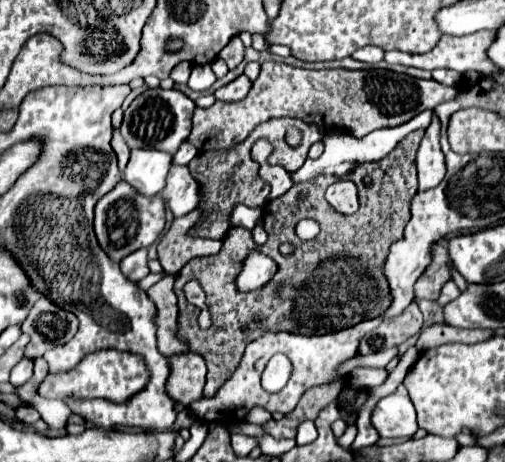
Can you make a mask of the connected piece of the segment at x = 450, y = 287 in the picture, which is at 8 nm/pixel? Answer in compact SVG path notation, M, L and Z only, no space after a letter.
M449 281L449 283L445 283L445 287L443 287L443 291L441 291L441 297L437 299L439 303L449 303L449 301L453 301L453 299L457 299L461 295L461 291L459 291L459 287L455 285L455 281Z

